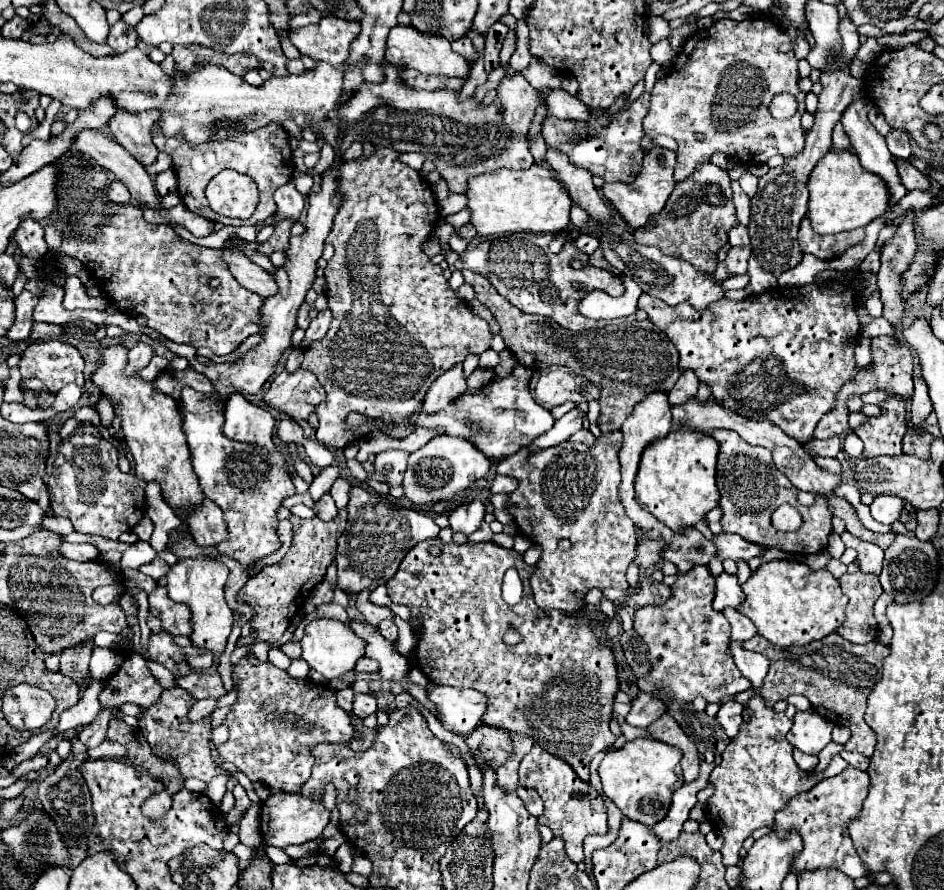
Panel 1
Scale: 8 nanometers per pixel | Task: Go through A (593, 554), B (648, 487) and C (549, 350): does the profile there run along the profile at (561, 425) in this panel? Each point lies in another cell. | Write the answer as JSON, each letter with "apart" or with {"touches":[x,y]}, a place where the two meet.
{"A":{"touches":[546,448]},"B":"apart","C":"apart"}

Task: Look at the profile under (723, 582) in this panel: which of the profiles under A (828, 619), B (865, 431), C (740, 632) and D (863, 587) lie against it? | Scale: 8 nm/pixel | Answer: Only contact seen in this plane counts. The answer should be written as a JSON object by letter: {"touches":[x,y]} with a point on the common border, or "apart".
{"A":{"touches":[744,596]},"B":"apart","C":{"touches":[730,607]},"D":"apart"}

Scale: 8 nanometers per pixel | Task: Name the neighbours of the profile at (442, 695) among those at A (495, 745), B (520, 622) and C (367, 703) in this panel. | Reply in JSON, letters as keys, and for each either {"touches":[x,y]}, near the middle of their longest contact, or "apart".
{"A":{"touches":[473,730]},"B":{"touches":[470,688]},"C":"apart"}

